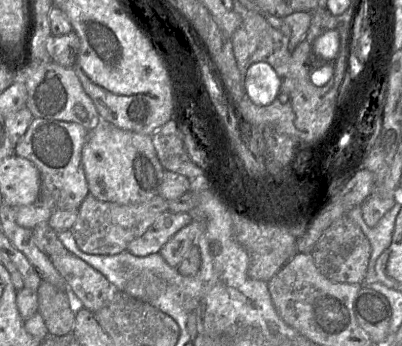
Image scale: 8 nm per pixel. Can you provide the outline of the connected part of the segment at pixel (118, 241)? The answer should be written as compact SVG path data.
M89 193L79 207L72 233L83 252L93 255L116 255L127 251L134 239L142 236L156 218L168 210L168 200L156 195L151 200L132 205L121 205L97 199Z

